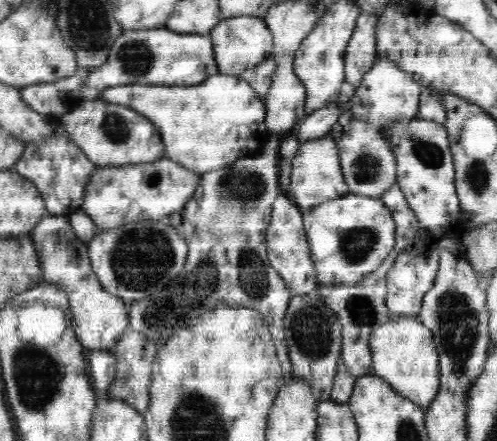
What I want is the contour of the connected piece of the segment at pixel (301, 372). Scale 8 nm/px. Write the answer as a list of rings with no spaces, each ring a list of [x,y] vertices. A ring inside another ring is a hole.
[[[320,292],[292,294],[285,313],[285,338],[292,377],[306,381],[318,402],[330,399],[333,380],[343,358],[343,326],[331,306],[320,297]]]

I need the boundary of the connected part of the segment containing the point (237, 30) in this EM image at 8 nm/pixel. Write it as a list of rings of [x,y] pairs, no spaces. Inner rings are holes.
[[[236,16],[221,20],[210,32],[218,73],[230,73],[239,77],[244,70],[250,70],[272,56],[274,36],[260,16]]]

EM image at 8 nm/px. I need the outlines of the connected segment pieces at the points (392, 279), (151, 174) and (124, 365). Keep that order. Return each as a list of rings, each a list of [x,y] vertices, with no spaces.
[[[419,227],[412,244],[404,253],[396,256],[386,278],[387,310],[394,316],[412,316],[416,318],[422,310],[422,300],[432,288],[439,269],[439,247],[437,241],[426,228]]]
[[[170,157],[140,164],[94,165],[85,184],[81,212],[87,213],[98,231],[132,220],[162,220],[170,214],[183,214],[184,206],[200,182],[201,175]]]
[[[127,329],[112,350],[117,358],[116,378],[110,388],[100,395],[118,397],[132,405],[132,408],[138,409],[143,415],[149,404],[149,382],[152,380],[152,368],[158,349],[159,346],[148,340],[146,335]]]

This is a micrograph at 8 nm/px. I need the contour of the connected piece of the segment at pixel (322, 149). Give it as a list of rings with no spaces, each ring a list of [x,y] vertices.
[[[330,134],[302,141],[296,150],[296,156],[290,164],[290,186],[288,190],[295,196],[298,207],[303,211],[313,208],[330,197],[338,197],[349,192],[345,183],[342,165],[339,161],[339,147]]]

